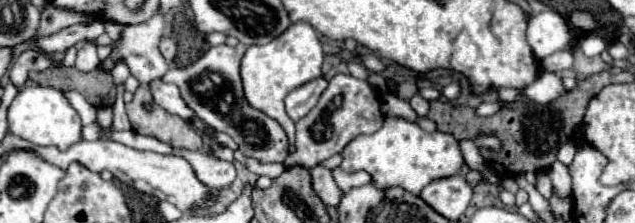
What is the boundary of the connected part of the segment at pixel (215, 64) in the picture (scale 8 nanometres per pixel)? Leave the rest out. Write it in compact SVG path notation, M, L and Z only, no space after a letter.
M244 45L210 47L194 65L186 69L170 69L162 77L162 81L176 83L180 87L182 99L194 109L194 113L210 127L228 133L238 143L244 155L254 157L262 163L284 163L284 159L288 157L288 141L284 129L274 119L246 105L240 81L240 59L244 51Z

